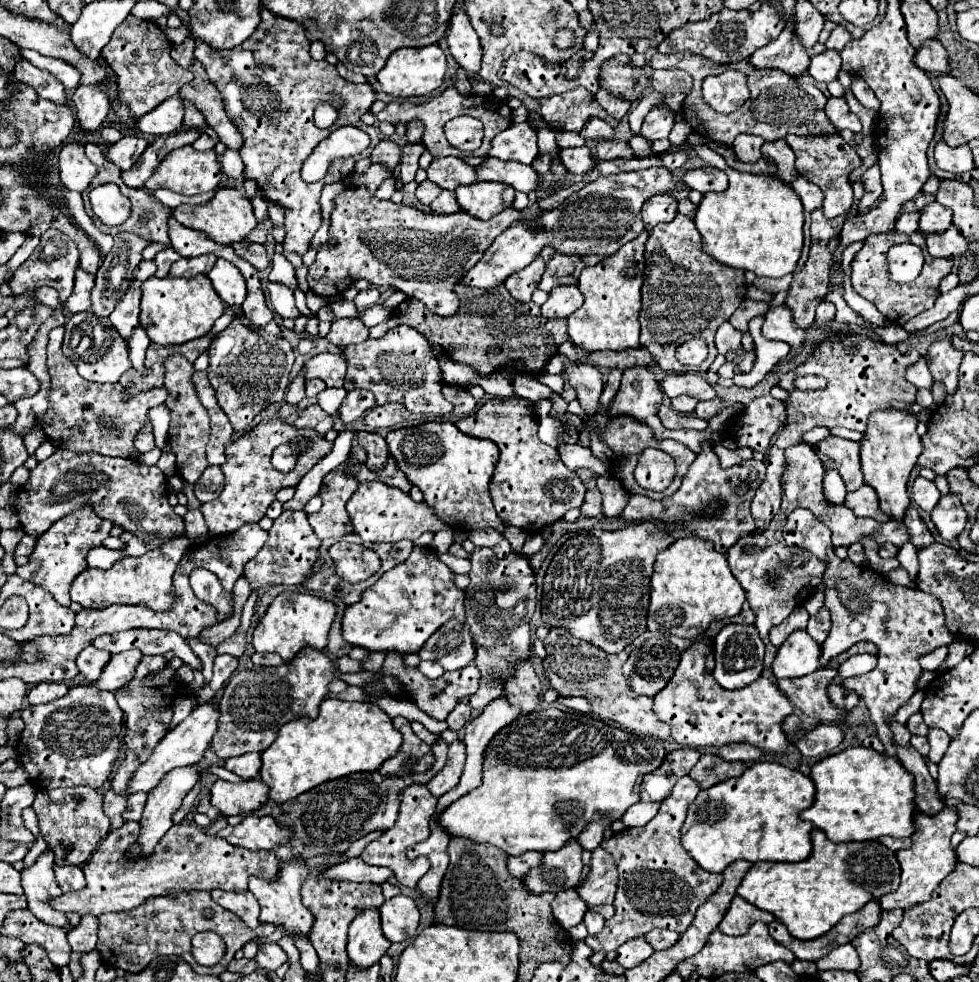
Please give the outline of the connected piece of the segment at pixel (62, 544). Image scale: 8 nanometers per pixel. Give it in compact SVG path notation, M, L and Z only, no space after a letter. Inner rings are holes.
M91 506L77 508L69 516L55 522L43 536L37 538L37 546L29 556L29 562L25 566L17 566L15 574L55 594L55 600L61 606L71 606L71 598L69 598L71 582L87 568L85 562L87 552L91 550L91 546L99 546L109 536L111 526L113 524L99 518Z

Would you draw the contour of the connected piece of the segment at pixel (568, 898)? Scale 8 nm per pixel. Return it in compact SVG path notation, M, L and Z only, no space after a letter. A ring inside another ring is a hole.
M575 888L567 892L559 892L553 900L553 916L561 922L561 926L571 928L577 926L587 912L587 904L575 894Z

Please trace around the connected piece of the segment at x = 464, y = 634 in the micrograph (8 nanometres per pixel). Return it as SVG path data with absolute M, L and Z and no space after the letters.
M451 620L443 624L419 650L421 660L435 660L445 670L461 670L475 658L475 648L469 630Z

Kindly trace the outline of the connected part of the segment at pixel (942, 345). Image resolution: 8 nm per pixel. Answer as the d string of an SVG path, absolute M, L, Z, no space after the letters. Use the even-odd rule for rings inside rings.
M947 336L945 340L933 342L927 350L927 354L933 358L929 362L929 370L935 380L945 382L947 394L953 394L957 388L957 374L959 374L959 364L963 360L963 352L953 348L951 338Z

